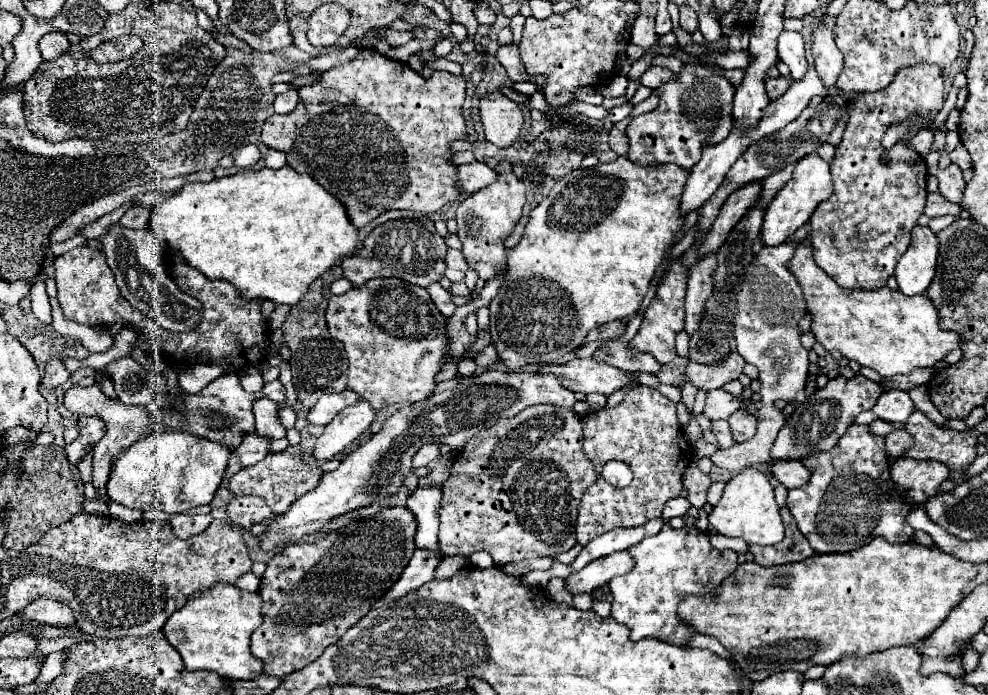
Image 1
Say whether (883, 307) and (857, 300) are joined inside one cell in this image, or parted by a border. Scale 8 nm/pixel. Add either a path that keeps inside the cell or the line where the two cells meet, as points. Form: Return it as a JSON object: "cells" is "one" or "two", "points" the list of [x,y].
{"cells":"one","points":[[856,304]]}

